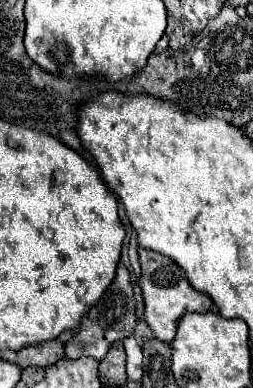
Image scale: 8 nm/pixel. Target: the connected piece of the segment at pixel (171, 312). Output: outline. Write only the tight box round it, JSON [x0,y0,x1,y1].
[139,249,213,343]

